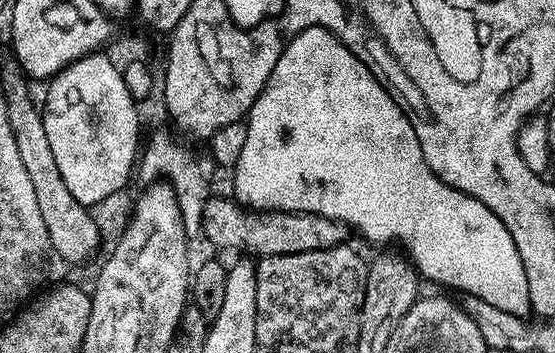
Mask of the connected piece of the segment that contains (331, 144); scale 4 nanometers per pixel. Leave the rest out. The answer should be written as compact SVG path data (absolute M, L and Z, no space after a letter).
M315 25L295 34L285 44L278 63L274 63L274 71L270 71L270 79L266 87L258 95L256 104L248 112L248 130L246 131L246 143L242 146L242 155L238 158L234 170L232 185L236 188L235 200L250 210L276 210L278 212L308 212L320 213L332 220L340 221L343 225L356 229L368 241L380 245L376 247L388 247L391 241L397 241L399 248L403 250L409 261L416 267L417 273L425 282L437 281L440 285L450 285L454 289L461 289L461 294L482 299L482 303L490 303L490 307L498 307L502 311L510 311L510 315L518 315L527 318L532 304L530 303L530 289L526 287L526 267L522 267L522 255L518 255L518 247L514 247L514 239L510 231L478 199L450 187L426 163L422 155L422 147L418 143L418 135L410 123L410 119L398 107L398 103L380 84L379 79L368 70L368 65L362 63L353 53L343 45L340 40L329 30L321 25Z

